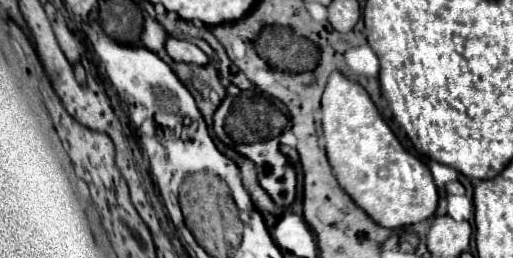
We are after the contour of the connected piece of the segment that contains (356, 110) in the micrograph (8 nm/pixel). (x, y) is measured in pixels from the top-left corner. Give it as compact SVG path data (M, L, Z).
M342 72L330 74L322 94L322 132L326 154L340 188L376 224L402 228L434 216L438 190L430 168L402 148L368 92Z

